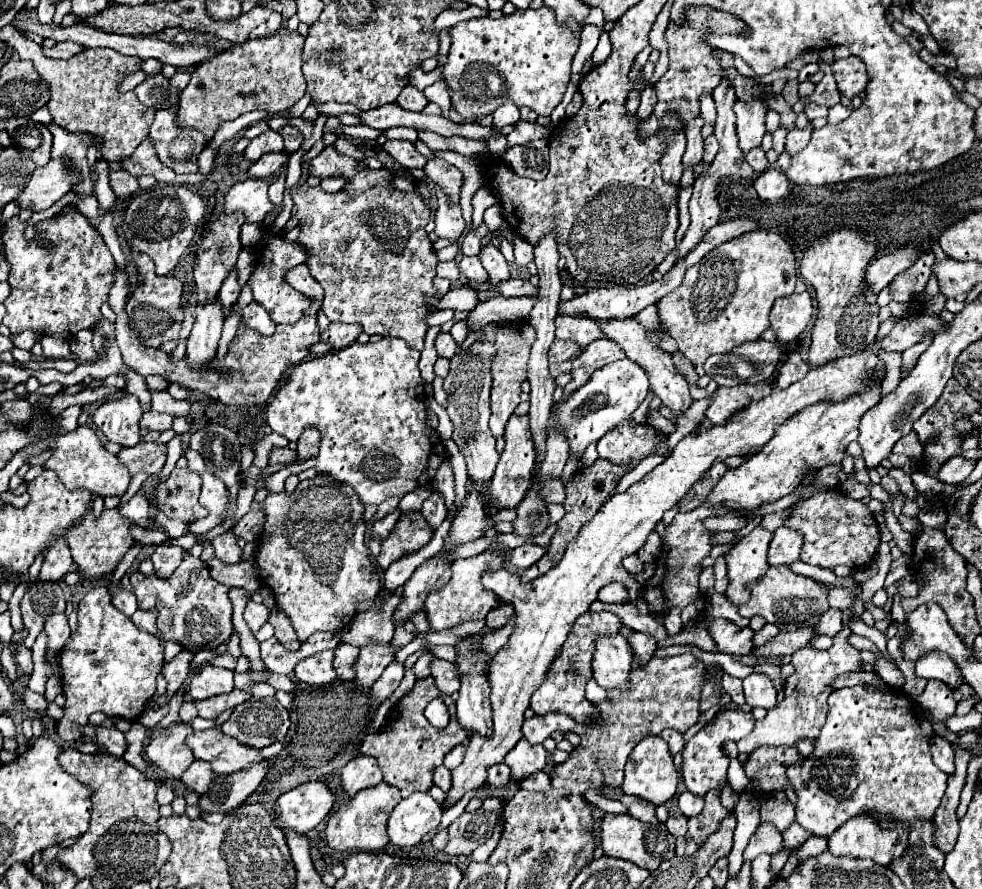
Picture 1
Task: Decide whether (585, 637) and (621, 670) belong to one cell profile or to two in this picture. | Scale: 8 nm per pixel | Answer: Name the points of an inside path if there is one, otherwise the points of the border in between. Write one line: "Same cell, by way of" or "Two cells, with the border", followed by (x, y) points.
Two cells, with the border (593, 678), (593, 669), (591, 662), (592, 657), (595, 653), (596, 637), (617, 636), (617, 634), (620, 634)

